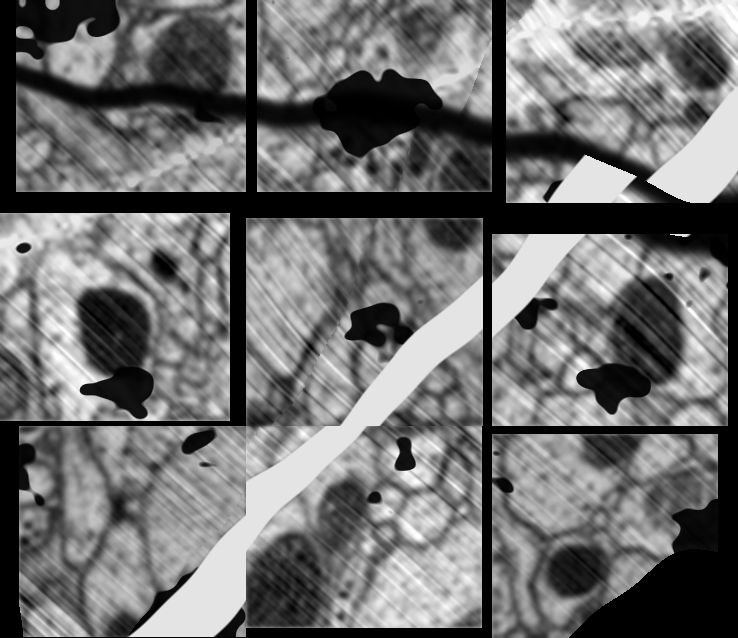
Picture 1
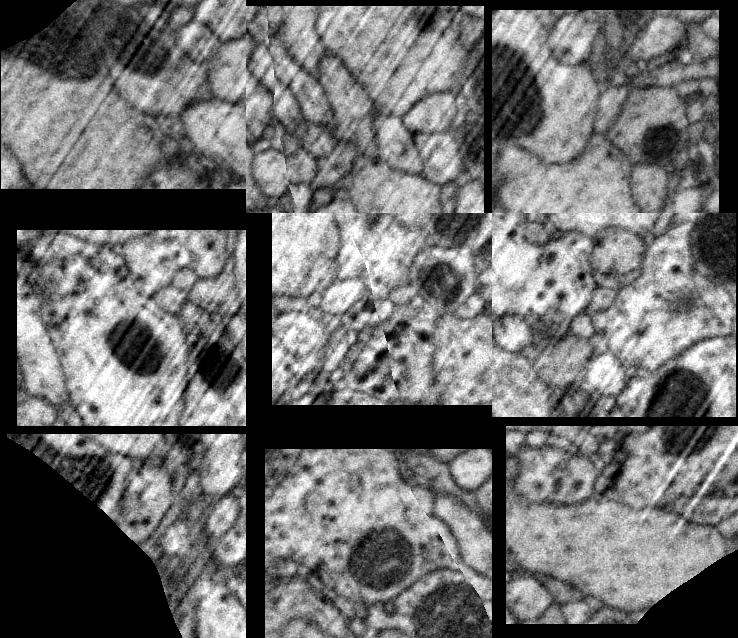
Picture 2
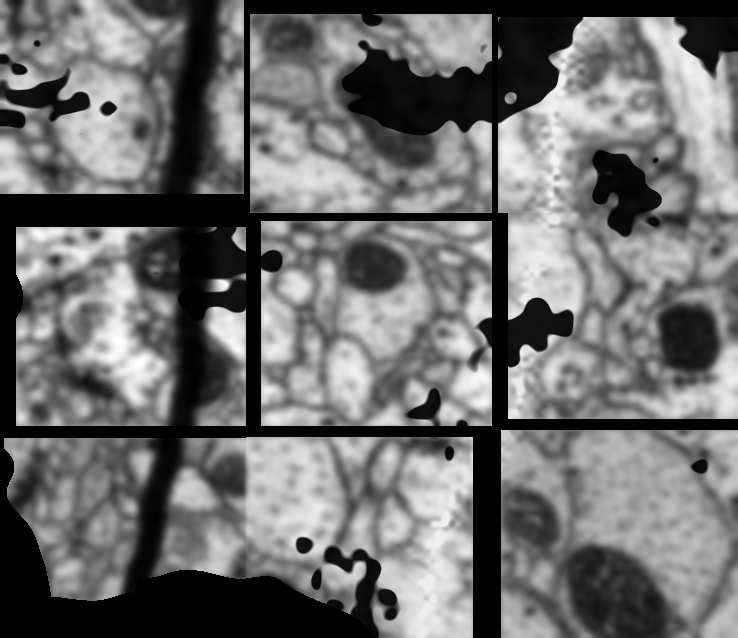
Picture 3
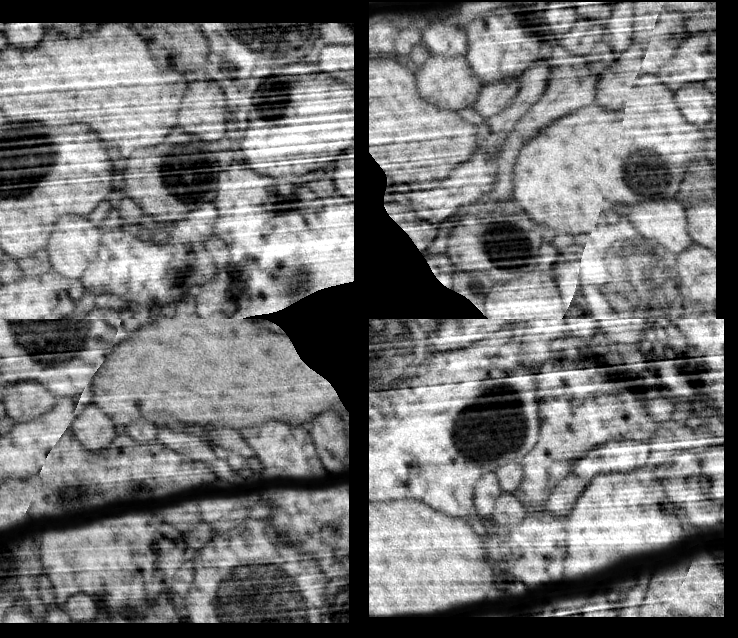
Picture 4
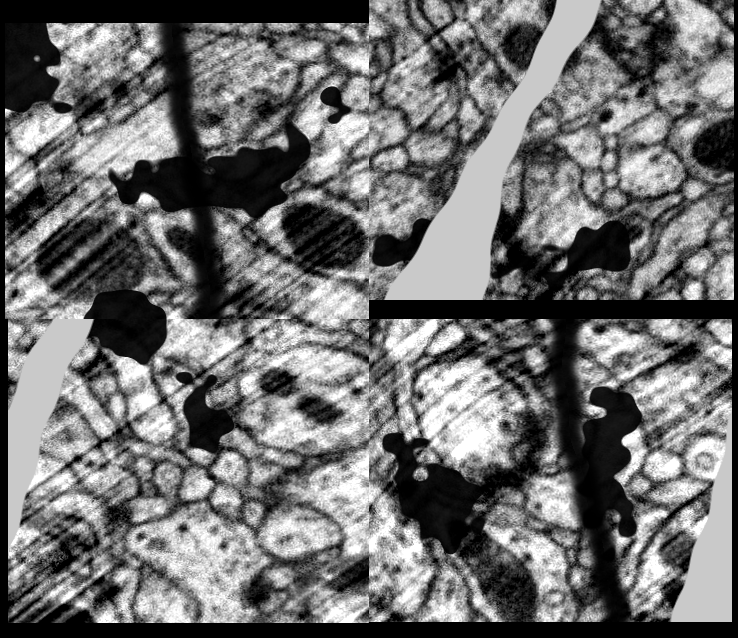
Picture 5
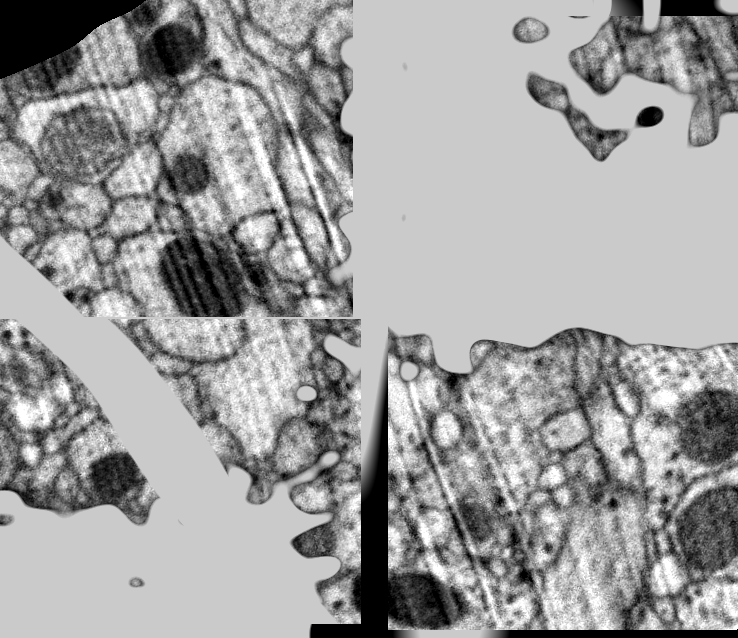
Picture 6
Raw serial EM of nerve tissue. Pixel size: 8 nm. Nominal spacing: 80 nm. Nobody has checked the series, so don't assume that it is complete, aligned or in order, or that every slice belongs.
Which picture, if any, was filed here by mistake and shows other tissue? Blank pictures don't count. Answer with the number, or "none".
5

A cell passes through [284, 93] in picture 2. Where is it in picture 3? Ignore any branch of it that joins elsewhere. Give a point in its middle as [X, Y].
[394, 526]

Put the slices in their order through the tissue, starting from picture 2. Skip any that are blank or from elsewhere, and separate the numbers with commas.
2, 6, 1, 4, 3

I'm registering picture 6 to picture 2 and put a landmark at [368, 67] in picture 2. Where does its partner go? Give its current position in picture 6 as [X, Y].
[255, 155]

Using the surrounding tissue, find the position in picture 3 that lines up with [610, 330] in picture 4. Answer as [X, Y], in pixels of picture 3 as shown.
[674, 205]

